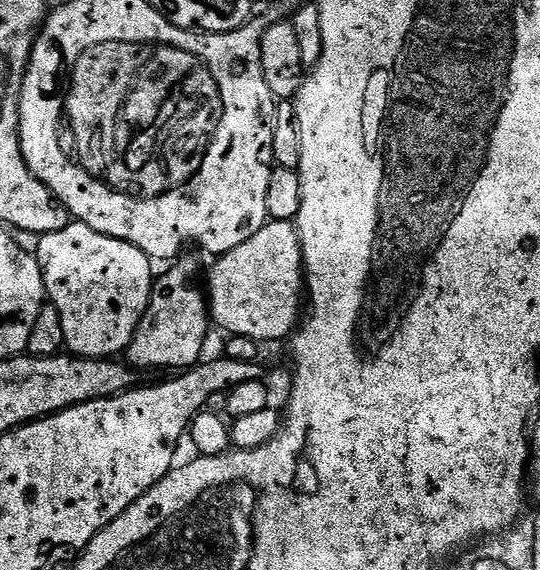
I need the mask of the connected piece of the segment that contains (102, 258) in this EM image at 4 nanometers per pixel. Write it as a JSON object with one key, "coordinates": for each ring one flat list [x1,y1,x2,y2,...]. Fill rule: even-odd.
{"coordinates":[[70,221,63,229,47,233,36,240,37,264,43,273,48,302,63,321,65,347,82,359,107,359,117,357,128,348,137,326,145,316,155,282,154,264,138,247,122,239,95,233,87,225]]}

